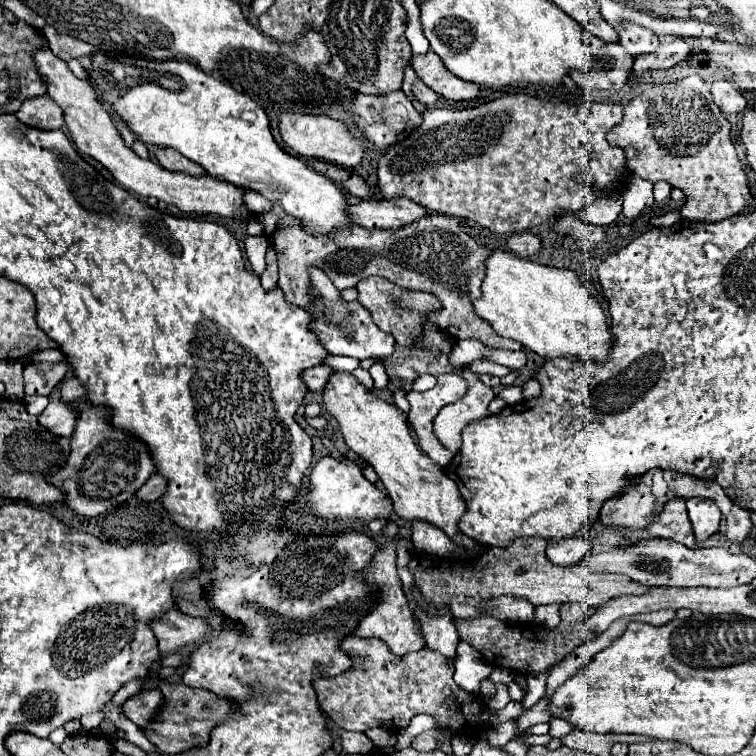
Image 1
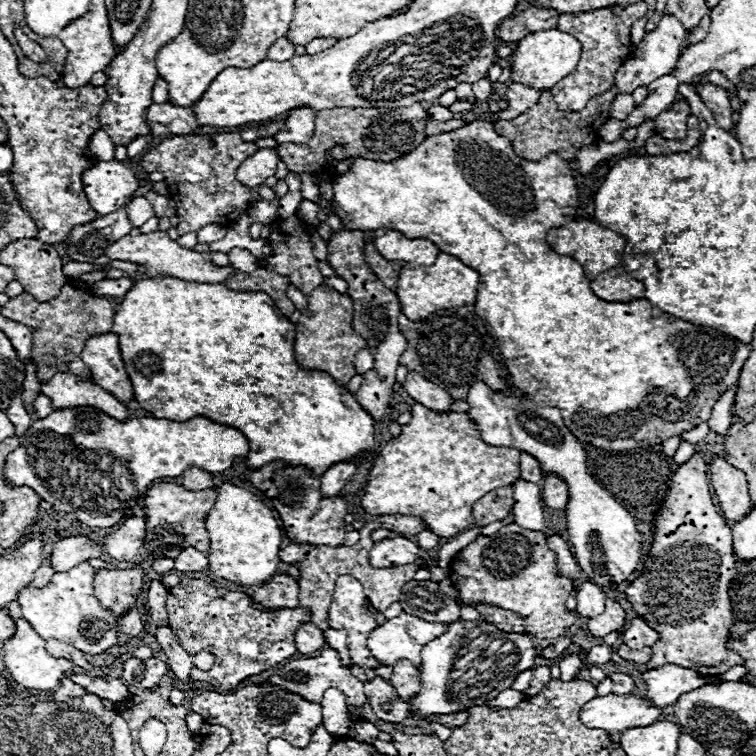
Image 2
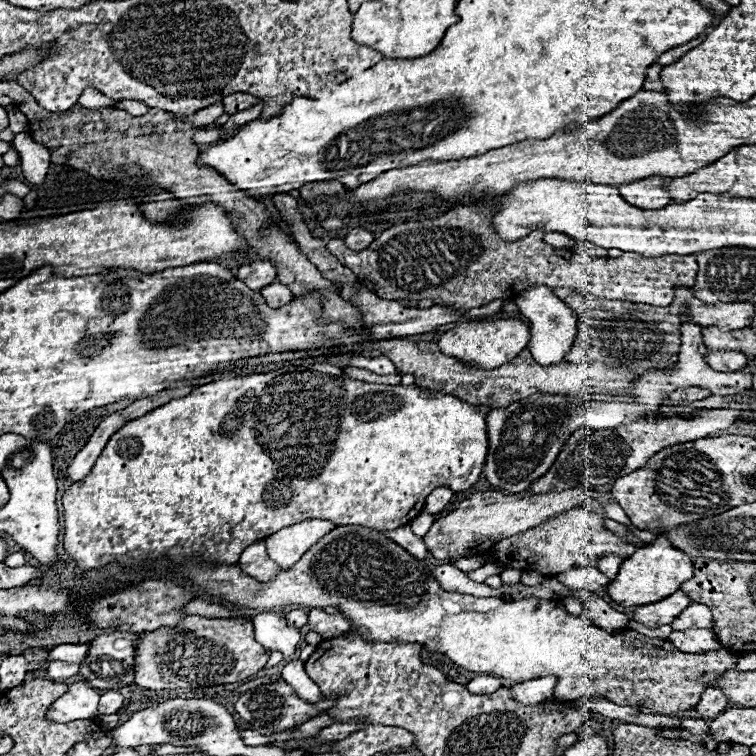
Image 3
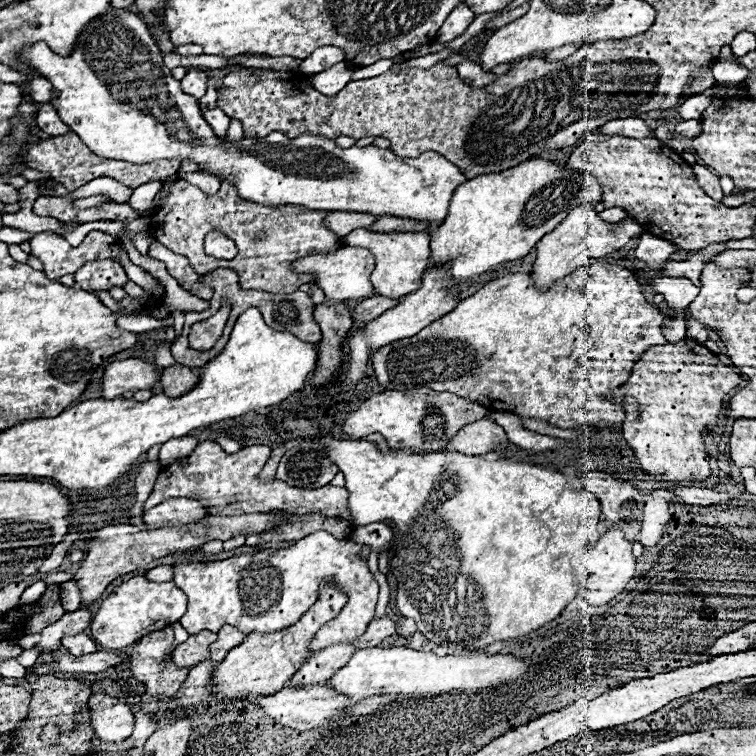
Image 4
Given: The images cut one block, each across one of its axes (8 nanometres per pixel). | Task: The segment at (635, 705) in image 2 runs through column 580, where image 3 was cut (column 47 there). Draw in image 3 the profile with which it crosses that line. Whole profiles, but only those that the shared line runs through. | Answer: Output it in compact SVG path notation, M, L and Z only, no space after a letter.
M86 680L76 682L68 688L64 696L54 700L46 712L46 720L52 722L72 722L72 720L90 720L98 714L98 690L92 688Z

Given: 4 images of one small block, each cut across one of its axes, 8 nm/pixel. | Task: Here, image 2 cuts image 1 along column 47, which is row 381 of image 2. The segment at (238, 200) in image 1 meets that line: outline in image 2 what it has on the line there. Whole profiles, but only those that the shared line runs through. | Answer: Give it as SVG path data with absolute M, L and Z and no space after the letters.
M58 372L52 380L48 380L42 392L52 400L52 408L76 408L76 406L92 406L112 416L114 420L126 420L128 410L122 402L118 402L112 394L102 390L98 384L78 378L68 372Z

